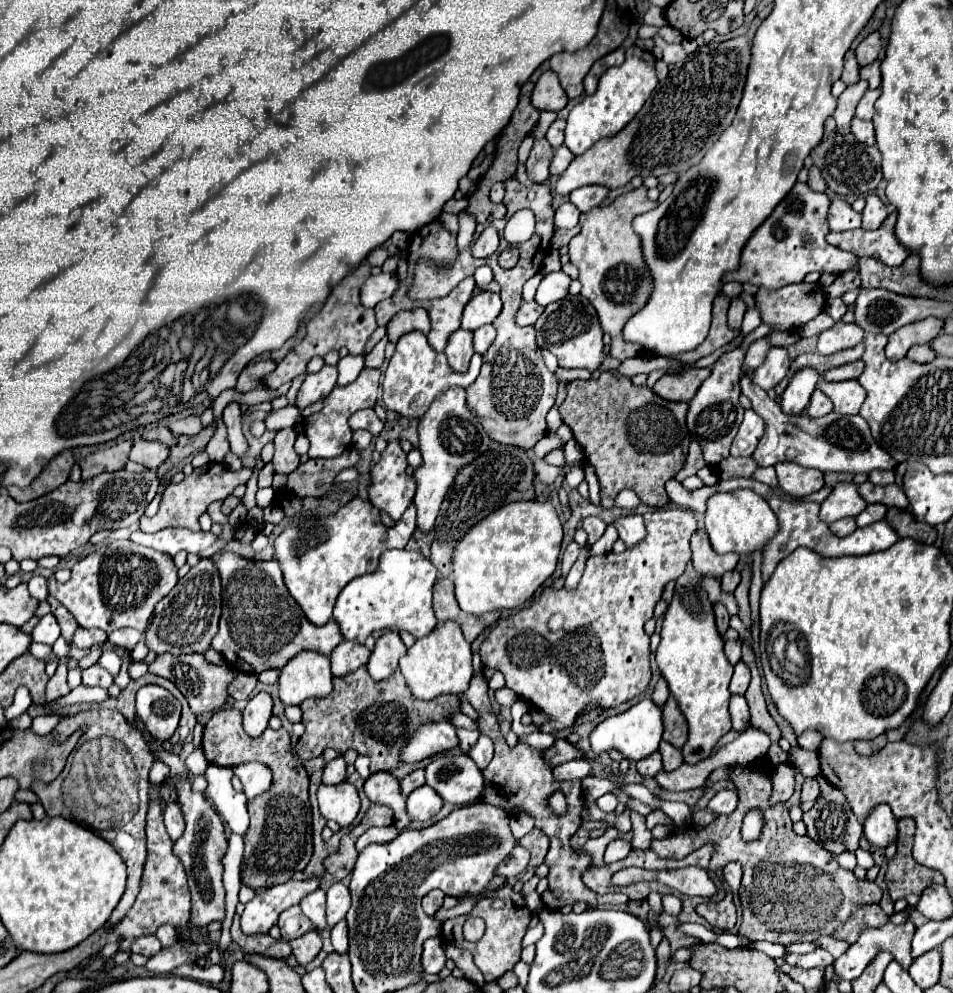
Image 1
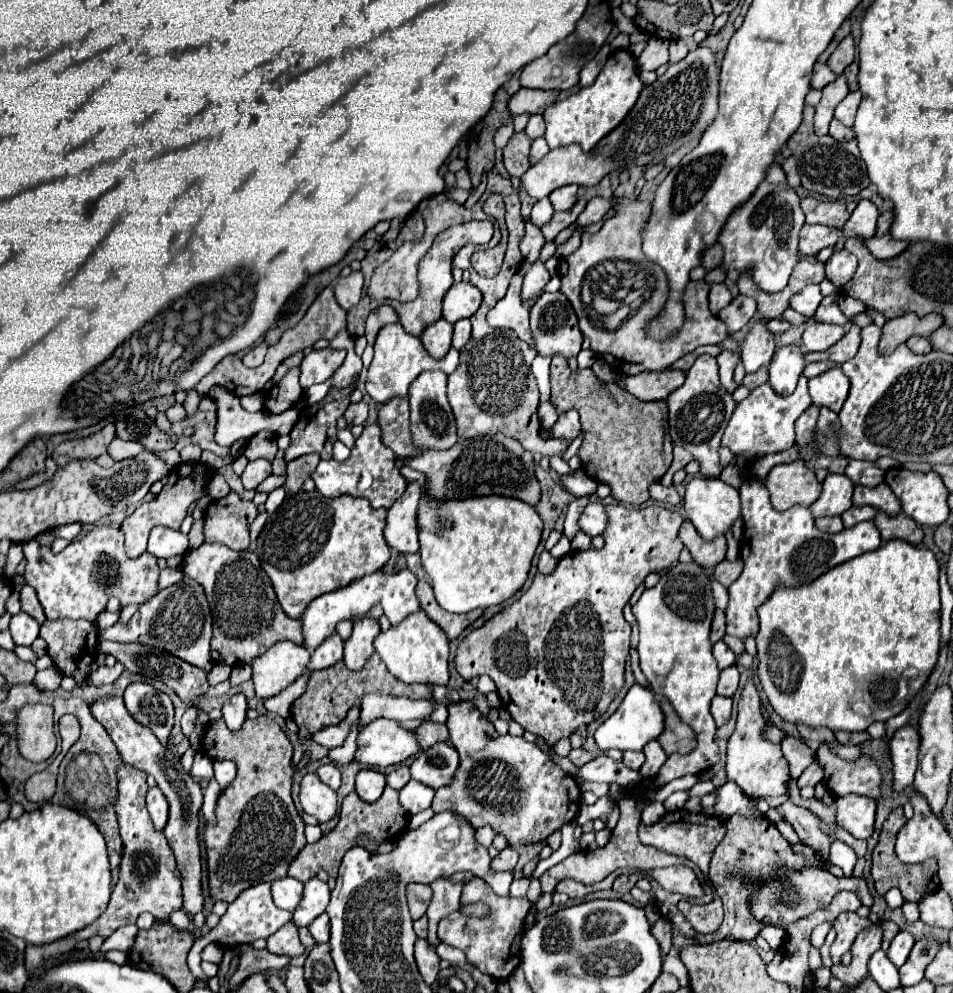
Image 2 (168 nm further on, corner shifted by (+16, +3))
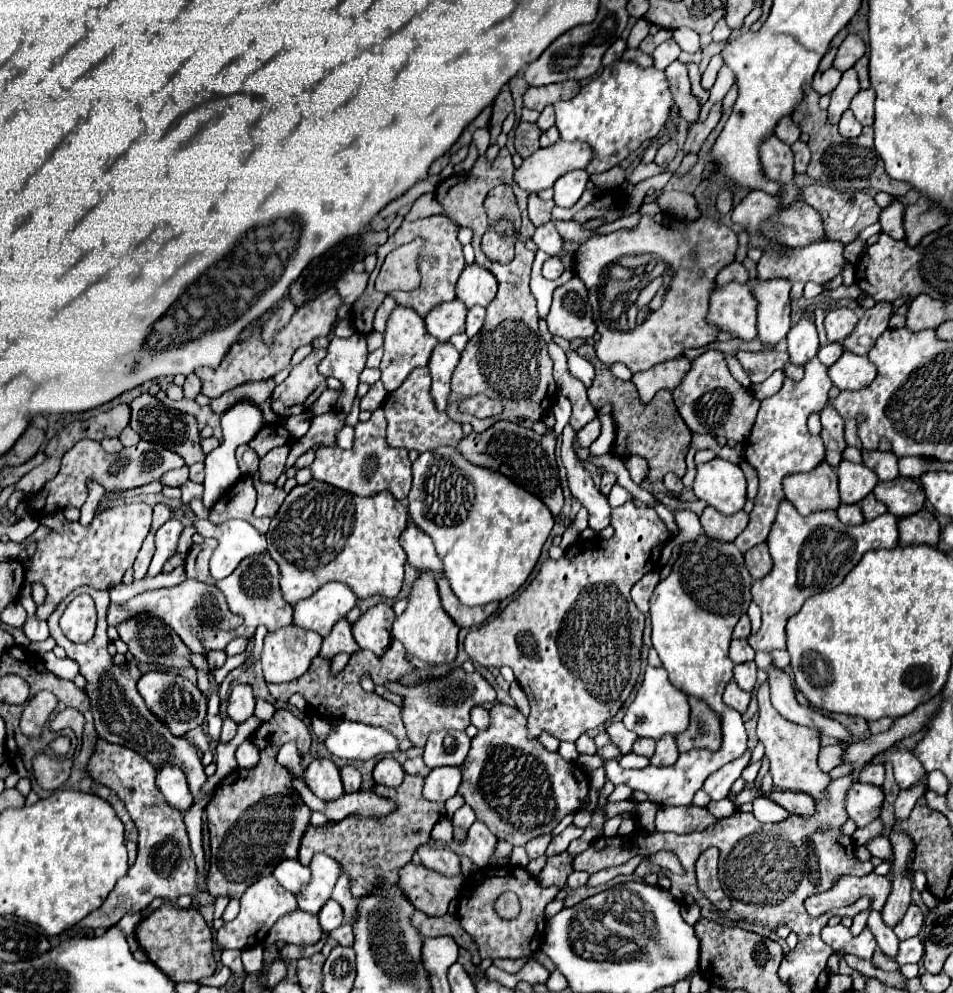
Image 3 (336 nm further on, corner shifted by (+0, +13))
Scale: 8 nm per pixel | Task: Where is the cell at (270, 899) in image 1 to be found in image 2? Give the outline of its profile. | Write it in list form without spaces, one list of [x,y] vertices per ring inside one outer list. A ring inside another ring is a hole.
[[[260,883],[256,887],[250,887],[246,891],[242,891],[236,901],[232,901],[228,905],[228,911],[224,913],[224,917],[220,919],[220,923],[206,931],[202,935],[202,939],[196,939],[190,953],[188,953],[188,967],[194,973],[194,977],[204,977],[202,969],[200,969],[200,951],[208,945],[208,943],[220,943],[226,947],[236,947],[240,943],[254,943],[260,937],[270,937],[274,931],[278,931],[284,923],[288,923],[292,919],[292,913],[286,913],[282,909],[278,909],[272,901],[272,889],[268,883]]]

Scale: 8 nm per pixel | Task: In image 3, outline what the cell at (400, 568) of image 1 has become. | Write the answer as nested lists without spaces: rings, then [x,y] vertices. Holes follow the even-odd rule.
[[[326,583],[318,593],[312,593],[312,597],[306,597],[304,601],[298,601],[294,607],[292,623],[320,633],[326,637],[334,623],[356,605],[356,595],[348,589],[344,583]]]

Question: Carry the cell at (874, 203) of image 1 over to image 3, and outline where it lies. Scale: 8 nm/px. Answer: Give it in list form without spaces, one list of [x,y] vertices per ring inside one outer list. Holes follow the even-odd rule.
[[[894,201],[886,209],[882,209],[882,213],[880,213],[882,231],[894,239],[904,239],[906,233],[902,227],[902,217],[904,217],[904,205],[900,201]]]

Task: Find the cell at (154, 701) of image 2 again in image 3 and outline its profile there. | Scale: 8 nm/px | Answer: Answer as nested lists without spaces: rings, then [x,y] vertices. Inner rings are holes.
[[[150,671],[140,677],[138,693],[144,697],[148,709],[152,709],[152,713],[168,725],[168,729],[174,737],[186,735],[194,727],[202,725],[206,719],[206,705],[208,705],[206,695],[194,683],[184,679],[182,675],[168,673],[168,671]]]

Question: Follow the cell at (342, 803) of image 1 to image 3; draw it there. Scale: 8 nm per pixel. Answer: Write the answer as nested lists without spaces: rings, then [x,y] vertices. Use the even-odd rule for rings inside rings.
[[[316,757],[304,769],[304,779],[310,791],[322,801],[334,801],[344,795],[342,781],[340,781],[340,769],[330,759]]]

